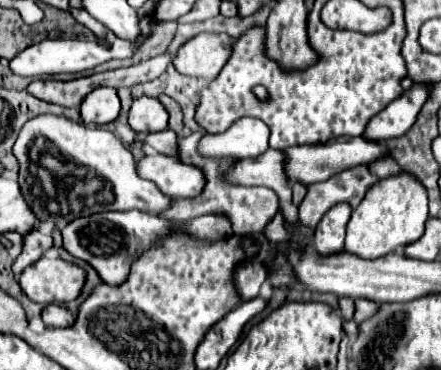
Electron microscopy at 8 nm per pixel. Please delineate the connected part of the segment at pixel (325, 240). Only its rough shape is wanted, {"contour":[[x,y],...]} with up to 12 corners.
{"contour":[[333,205],[315,227],[321,255],[343,251],[351,205]]}

